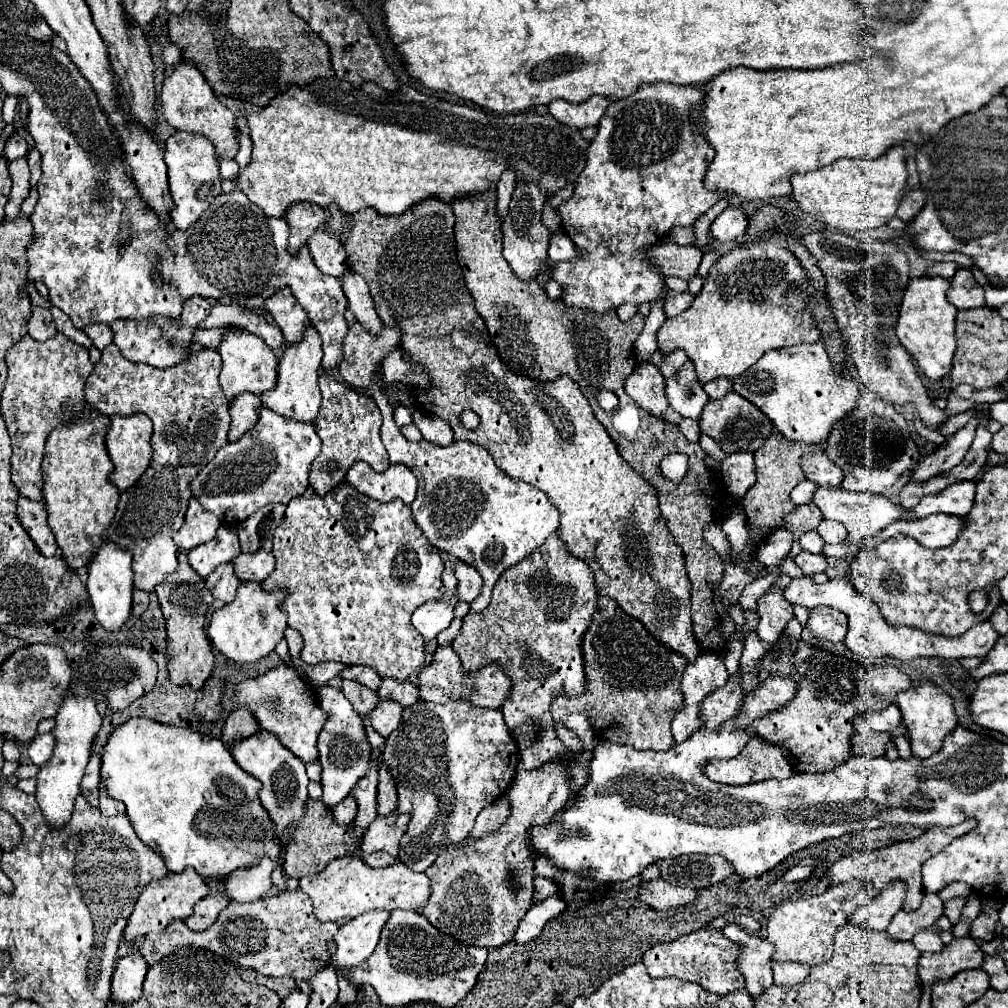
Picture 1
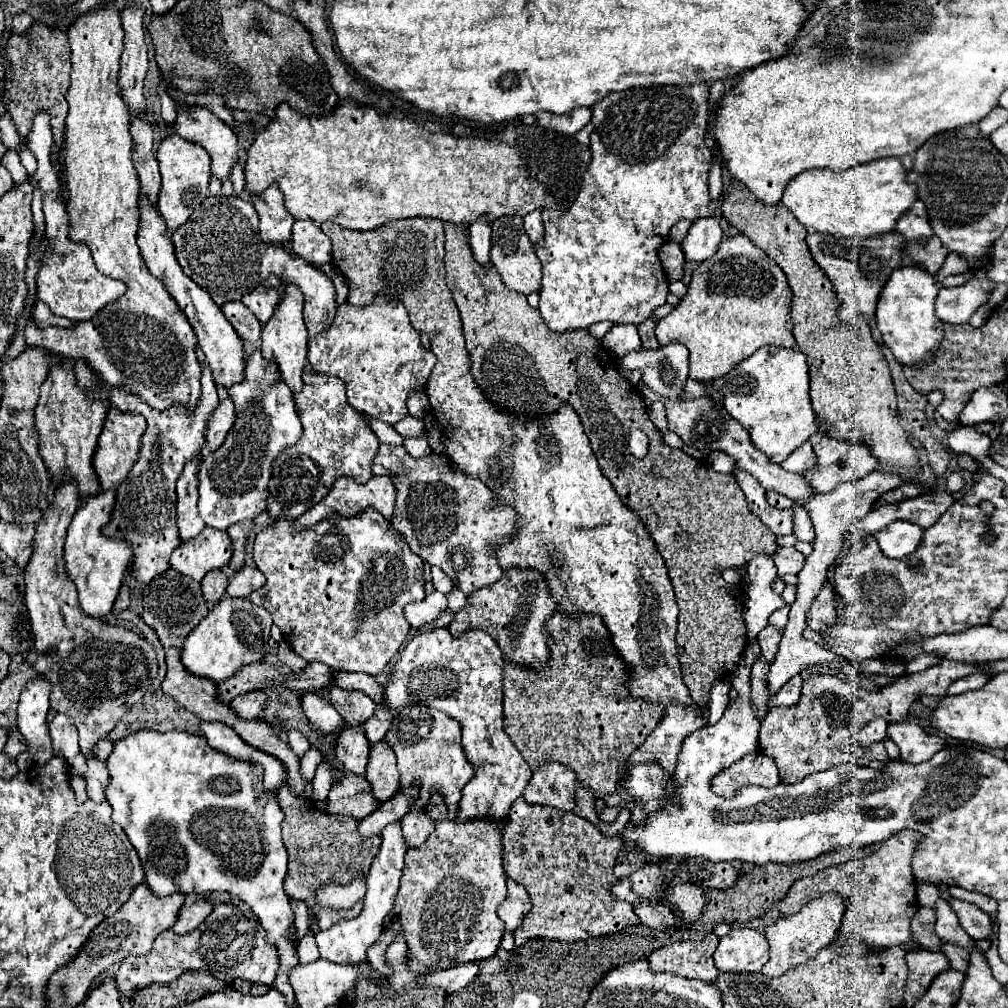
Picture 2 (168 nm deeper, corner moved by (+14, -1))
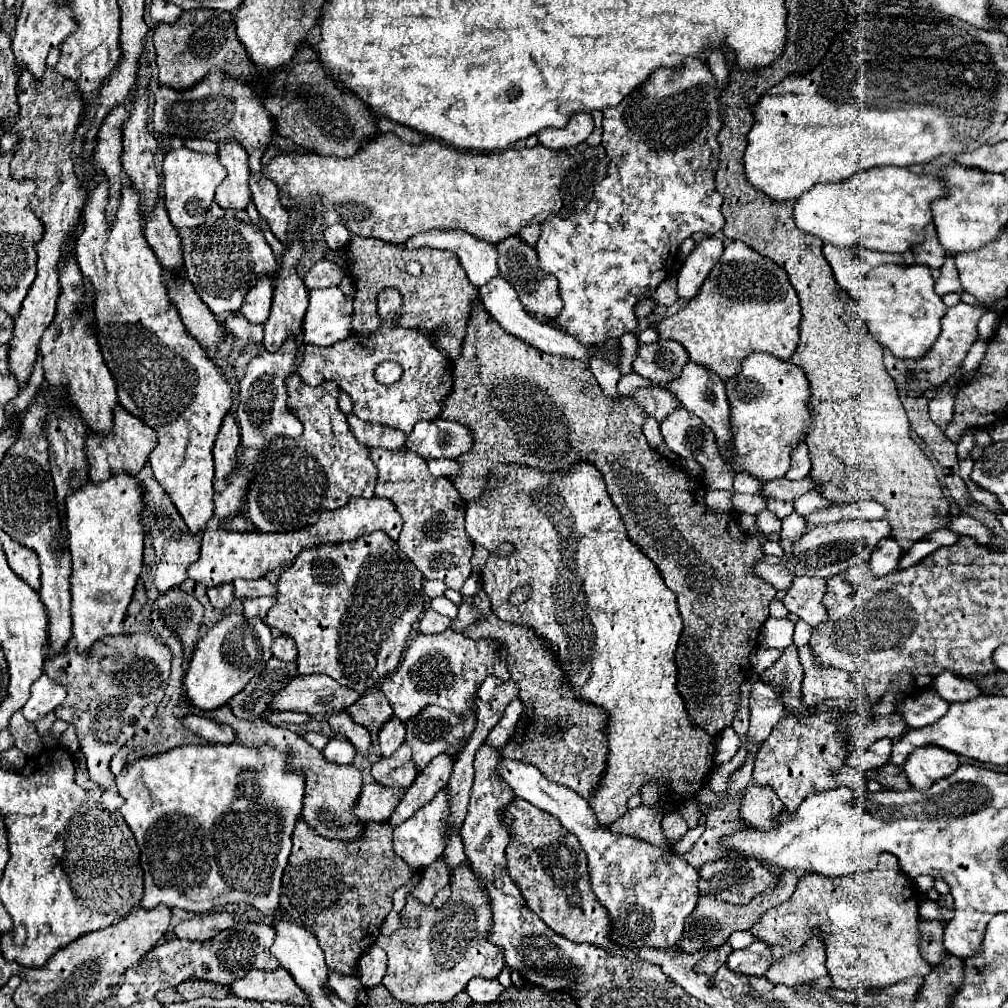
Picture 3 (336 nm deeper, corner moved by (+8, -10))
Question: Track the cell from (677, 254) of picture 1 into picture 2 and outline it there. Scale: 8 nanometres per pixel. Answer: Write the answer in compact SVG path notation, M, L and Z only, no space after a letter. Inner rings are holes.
M664 242L660 246L660 252L658 252L658 258L662 262L662 268L668 276L670 282L676 282L676 280L682 280L684 276L684 264L686 264L686 258L684 258L684 252L680 248L680 244L676 242Z

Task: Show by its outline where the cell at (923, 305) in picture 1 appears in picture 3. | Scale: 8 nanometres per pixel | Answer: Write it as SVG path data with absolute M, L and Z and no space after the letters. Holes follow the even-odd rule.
M882 265L866 277L864 323L872 337L898 359L918 359L934 345L940 335L940 319L946 313L942 297L934 291L934 279L928 267L914 265Z

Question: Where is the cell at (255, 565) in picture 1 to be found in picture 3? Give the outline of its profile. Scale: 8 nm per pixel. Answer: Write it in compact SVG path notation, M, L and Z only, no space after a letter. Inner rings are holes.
M256 597L256 599L246 599L244 601L244 615L246 617L258 617L266 619L268 609L276 603L276 597Z

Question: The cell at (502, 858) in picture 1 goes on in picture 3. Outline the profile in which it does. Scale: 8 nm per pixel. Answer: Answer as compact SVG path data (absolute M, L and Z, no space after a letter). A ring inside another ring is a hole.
M470 865L456 869L452 877L450 901L434 911L422 903L408 897L402 917L418 917L420 929L398 929L394 935L376 939L388 955L388 971L382 985L390 995L402 1003L428 1005L428 1003L448 1003L460 991L466 989L472 977L496 979L502 971L502 949L488 943L488 929L492 925L492 909L486 893L476 883L476 875Z

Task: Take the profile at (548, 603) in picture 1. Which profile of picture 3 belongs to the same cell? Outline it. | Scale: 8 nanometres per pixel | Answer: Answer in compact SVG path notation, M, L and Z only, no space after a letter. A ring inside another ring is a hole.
M462 603L462 605L460 605L460 611L458 611L458 619L456 619L450 627L452 627L454 631L464 631L470 623L476 621L476 617L478 617L478 613L474 611L474 607L468 605L468 603Z

